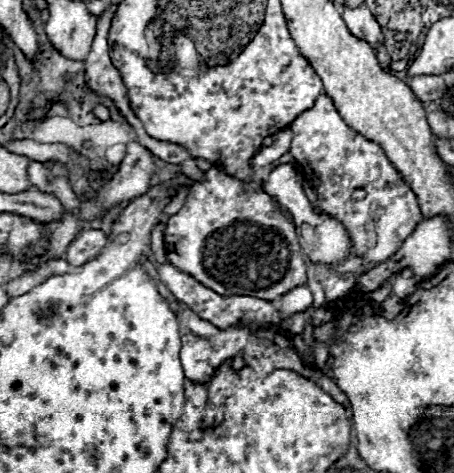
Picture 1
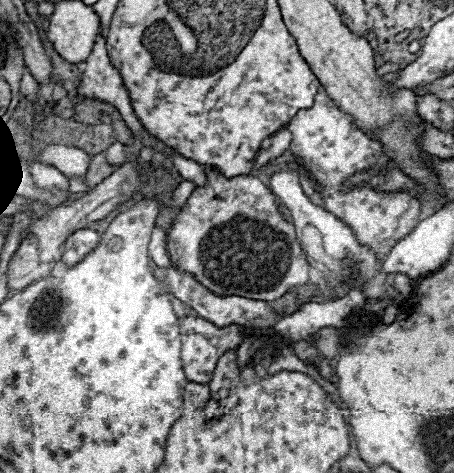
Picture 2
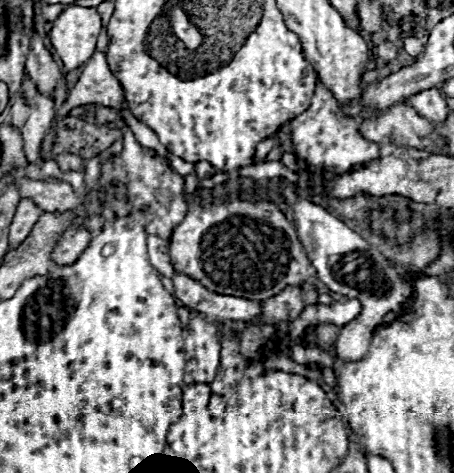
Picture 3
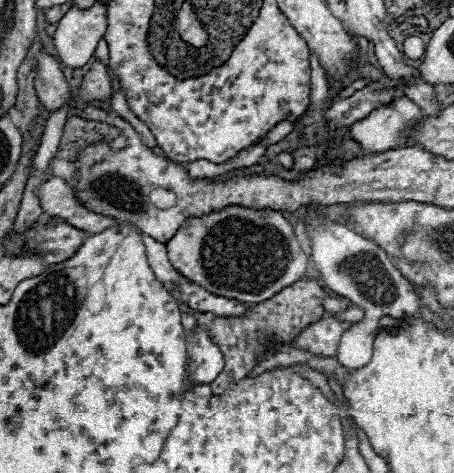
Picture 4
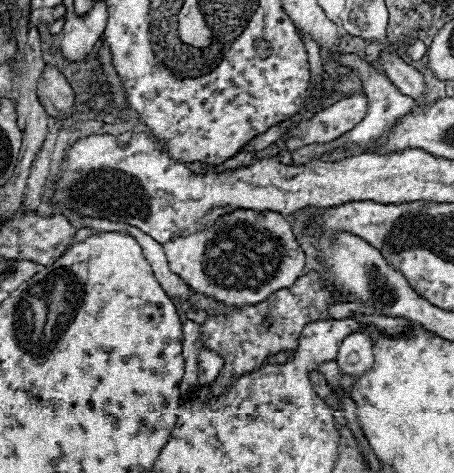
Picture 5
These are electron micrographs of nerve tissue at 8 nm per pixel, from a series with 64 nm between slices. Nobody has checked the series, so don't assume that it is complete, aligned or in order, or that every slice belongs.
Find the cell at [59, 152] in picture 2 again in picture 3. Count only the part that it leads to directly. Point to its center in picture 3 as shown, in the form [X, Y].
[68, 161]

